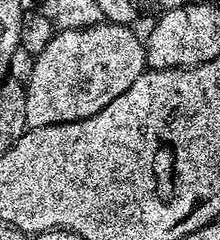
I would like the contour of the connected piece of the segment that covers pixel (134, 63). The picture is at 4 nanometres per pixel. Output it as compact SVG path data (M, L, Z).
M102 21L97 23L96 26L86 26L81 30L62 30L53 33L52 38L46 44L46 48L42 48L35 55L34 72L30 72L30 80L24 86L25 127L31 128L33 126L53 126L54 124L62 124L63 122L80 122L84 118L89 118L98 112L102 112L102 108L106 108L106 104L110 104L110 100L118 100L118 96L122 96L122 92L126 92L126 88L130 88L130 84L134 84L134 80L138 80L138 76L143 74L146 69L148 57L144 51L145 39L141 35L139 38L134 30L131 25Z

